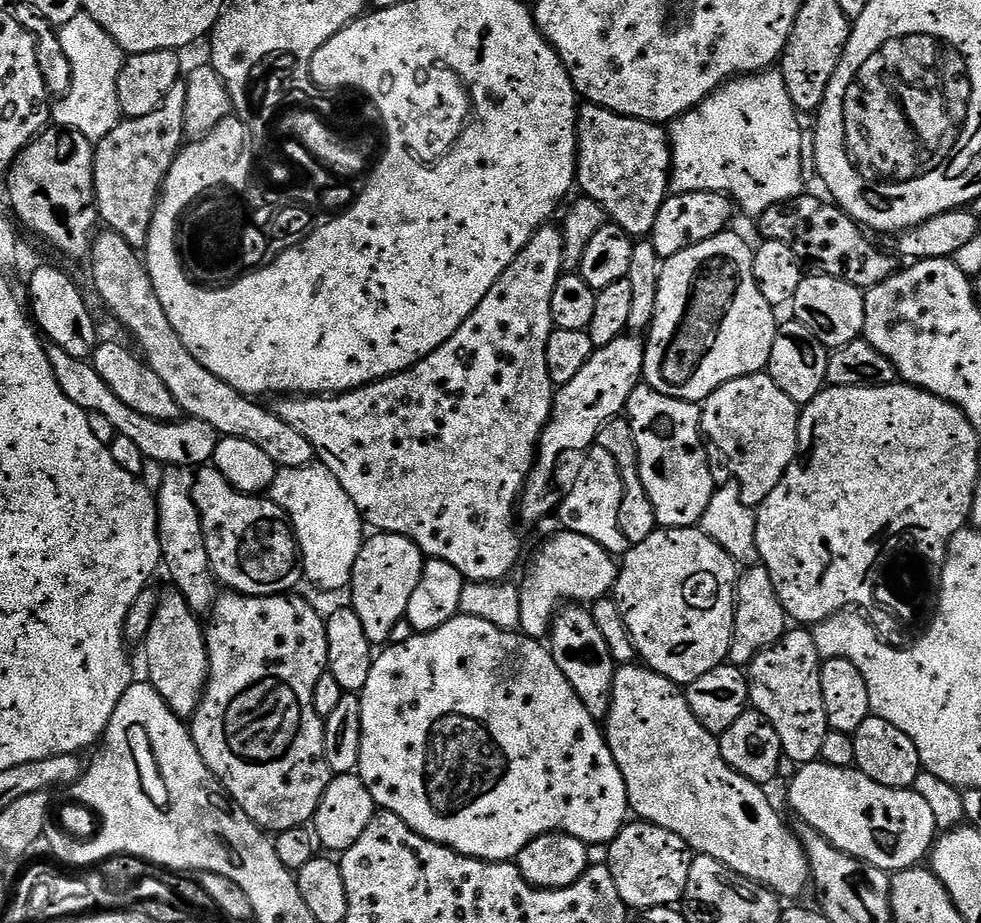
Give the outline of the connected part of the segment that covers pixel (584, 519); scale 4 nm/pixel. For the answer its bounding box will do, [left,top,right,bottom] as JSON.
[558,447,630,558]

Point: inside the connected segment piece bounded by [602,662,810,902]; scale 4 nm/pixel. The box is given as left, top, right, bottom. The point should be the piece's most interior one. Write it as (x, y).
(675, 776)

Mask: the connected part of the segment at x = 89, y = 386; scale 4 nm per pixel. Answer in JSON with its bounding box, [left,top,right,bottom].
[45,343,222,469]

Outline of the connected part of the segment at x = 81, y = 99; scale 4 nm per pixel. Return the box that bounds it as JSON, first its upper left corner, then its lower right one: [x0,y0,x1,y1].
[50,10,126,141]

